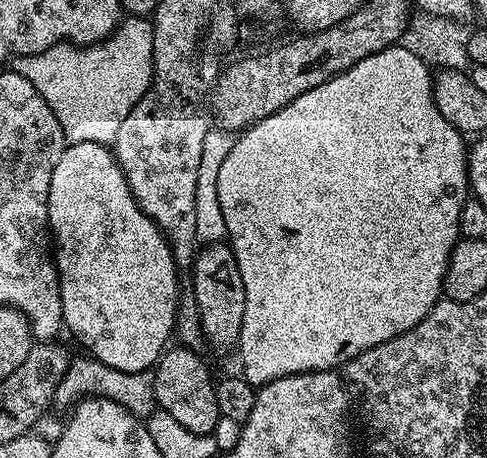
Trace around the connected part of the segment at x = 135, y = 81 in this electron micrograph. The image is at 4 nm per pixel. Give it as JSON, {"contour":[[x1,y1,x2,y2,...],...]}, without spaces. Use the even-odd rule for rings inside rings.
{"contour":[[126,19,105,41,89,47,79,47,69,43,53,45,48,51,31,57,19,57,16,71,36,87,36,91,52,107,67,142,83,141,109,146,120,131,120,123,128,119,128,111,146,94,154,80,154,34,151,26]]}

